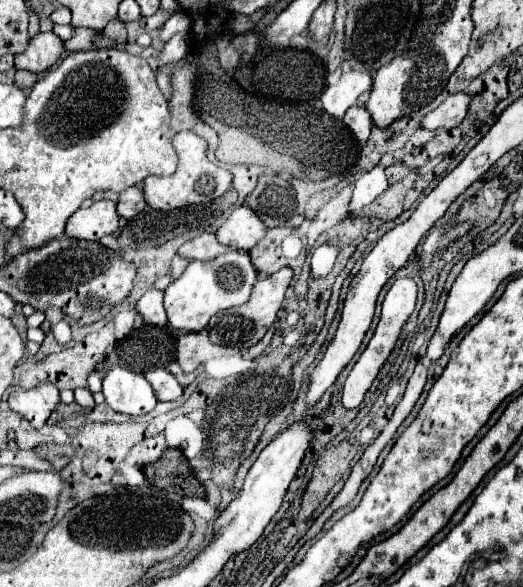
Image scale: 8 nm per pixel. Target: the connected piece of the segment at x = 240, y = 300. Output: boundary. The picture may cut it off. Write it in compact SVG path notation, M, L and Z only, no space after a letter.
M231 250L213 260L189 262L179 280L173 280L165 290L165 312L169 324L179 330L199 332L207 326L209 318L231 306L241 306L249 300L251 288L257 282L257 272L245 250Z

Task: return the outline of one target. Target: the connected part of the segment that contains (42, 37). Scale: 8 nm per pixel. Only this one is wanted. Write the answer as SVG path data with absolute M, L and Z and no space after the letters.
M39 32L29 40L25 52L15 54L15 68L29 72L43 72L57 62L63 52L63 42L53 32Z

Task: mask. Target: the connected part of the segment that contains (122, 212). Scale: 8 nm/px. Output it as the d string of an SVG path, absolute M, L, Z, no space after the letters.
M131 186L127 190L123 190L119 194L119 202L117 202L117 214L121 218L131 220L133 216L137 216L143 208L145 208L145 198L143 198L143 190L139 186Z

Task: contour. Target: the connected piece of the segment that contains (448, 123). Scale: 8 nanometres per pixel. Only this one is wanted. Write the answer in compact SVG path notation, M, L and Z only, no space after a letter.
M451 94L441 106L431 110L423 116L421 128L425 130L437 130L437 128L455 128L461 124L461 120L467 114L469 96L467 94Z

